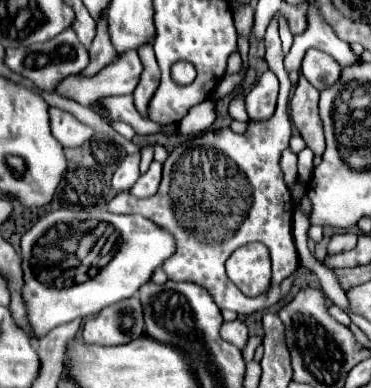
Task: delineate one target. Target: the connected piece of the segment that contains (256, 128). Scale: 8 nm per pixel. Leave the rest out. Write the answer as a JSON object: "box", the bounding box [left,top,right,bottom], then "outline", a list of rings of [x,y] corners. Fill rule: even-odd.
{"box":[107,16,299,316],"outline":[[[279,16],[273,18],[265,34],[265,60],[281,82],[275,116],[265,122],[249,122],[245,134],[221,128],[183,140],[163,164],[163,194],[157,192],[151,198],[135,198],[129,192],[121,192],[107,204],[107,210],[113,214],[141,214],[161,228],[167,228],[177,240],[175,256],[161,266],[169,280],[195,282],[211,294],[221,310],[227,308],[243,316],[277,304],[281,298],[281,280],[299,266],[299,254],[291,232],[295,202],[279,168],[281,150],[289,146],[291,138],[291,120],[287,112],[291,82],[283,66],[285,54],[281,50],[277,18]],[[251,242],[261,242],[269,248],[273,268],[269,290],[253,298],[245,296],[225,274],[225,260],[237,248]]]}

